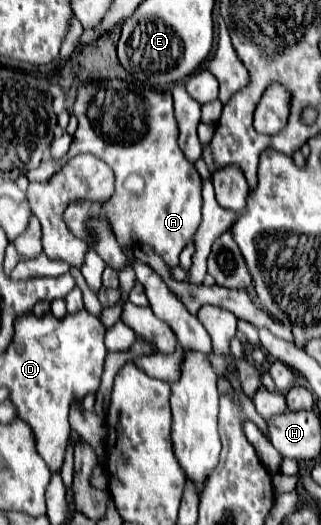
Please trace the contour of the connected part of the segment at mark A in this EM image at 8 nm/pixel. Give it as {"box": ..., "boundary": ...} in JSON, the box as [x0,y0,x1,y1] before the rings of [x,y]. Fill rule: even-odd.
{"box":[27,79,201,267],"boundary":[[[107,79],[107,81],[91,81],[77,91],[75,99],[75,115],[79,119],[79,127],[73,135],[71,147],[61,159],[43,159],[41,165],[27,173],[29,181],[43,181],[49,179],[61,165],[65,165],[67,159],[79,155],[79,153],[91,153],[105,163],[115,173],[115,193],[107,201],[73,201],[63,213],[63,221],[67,229],[79,237],[85,239],[85,219],[91,215],[107,215],[113,233],[121,247],[133,247],[137,243],[149,243],[169,267],[179,265],[179,255],[185,249],[187,243],[193,241],[199,225],[201,225],[201,175],[197,173],[195,165],[183,155],[183,151],[177,145],[179,129],[175,121],[172,106],[171,91],[156,91],[154,89],[141,89],[139,99],[139,87],[129,89],[129,83],[121,79]]]}

